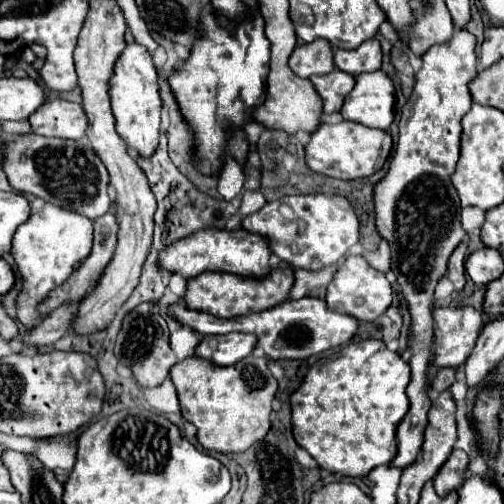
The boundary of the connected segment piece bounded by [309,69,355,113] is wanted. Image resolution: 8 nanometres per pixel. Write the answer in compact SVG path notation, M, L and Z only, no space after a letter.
M335 69L335 71L331 71L327 75L321 75L321 77L313 75L309 81L315 85L317 93L321 95L321 99L323 99L323 111L325 113L339 111L341 105L343 105L345 95L355 85L355 77L349 75L349 73L345 73L345 71L341 71L341 69Z

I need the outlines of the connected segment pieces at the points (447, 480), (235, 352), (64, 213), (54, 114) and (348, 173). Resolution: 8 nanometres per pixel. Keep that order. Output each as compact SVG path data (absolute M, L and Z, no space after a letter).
M453 449L449 455L449 461L441 465L437 477L433 479L435 491L439 495L447 495L453 489L459 489L461 483L465 481L465 473L469 467L469 455L463 449Z
M225 333L225 335L209 335L205 337L199 347L195 349L195 355L201 359L209 359L217 365L233 365L247 355L251 355L253 347L257 345L257 337L253 333Z
M45 203L39 213L33 213L13 235L13 257L23 277L23 293L17 299L17 319L29 329L35 327L41 317L37 305L47 297L51 289L61 285L91 253L93 221L77 211L63 209L53 203Z
M53 99L45 101L41 109L29 117L31 131L45 137L81 139L87 133L87 115L79 103Z
M341 121L335 125L321 123L319 129L311 133L311 141L305 147L305 151L307 151L307 165L313 171L335 179L359 179L379 171L387 161L391 147L393 141L387 131L371 129L353 121Z

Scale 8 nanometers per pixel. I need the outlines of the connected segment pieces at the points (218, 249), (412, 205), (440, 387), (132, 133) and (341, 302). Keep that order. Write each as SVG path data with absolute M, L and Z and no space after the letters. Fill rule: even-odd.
M201 229L199 233L191 233L189 237L173 241L173 245L167 245L159 257L157 265L167 273L179 273L185 279L193 279L203 271L227 271L243 277L265 277L269 267L269 255L271 249L267 241L261 235L249 233L245 229L227 231L227 229Z
M457 29L449 41L433 45L423 55L423 67L415 77L413 93L401 113L397 151L387 175L373 189L375 227L391 247L391 271L401 285L401 293L411 313L409 347L413 355L409 359L411 383L407 387L411 407L397 427L399 447L391 461L391 465L401 469L411 465L421 453L427 411L431 407L427 387L433 345L433 291L439 279L447 273L447 261L453 249L465 237L465 229L461 227L459 193L451 183L451 175L459 159L461 119L473 103L467 85L477 75L475 63L475 37L467 29Z
M439 369L439 371L435 373L431 391L433 391L435 395L437 395L437 393L443 393L443 391L449 389L453 383L455 383L455 371L453 371L453 369Z
M129 43L113 69L109 79L111 109L117 119L117 133L127 141L127 145L143 157L153 155L159 143L159 123L161 123L161 97L157 85L157 71L149 51L139 43Z
M349 255L349 257L339 265L333 281L329 283L325 301L327 301L329 309L333 309L333 311L337 311L337 313L353 315L353 317L357 317L359 321L375 321L379 315L383 315L383 313L387 311L387 307L391 305L391 297L393 297L393 291L391 291L391 283L387 281L385 273L373 269L363 257L359 257L359 255ZM357 297L363 299L361 305L355 305L355 299L357 299Z

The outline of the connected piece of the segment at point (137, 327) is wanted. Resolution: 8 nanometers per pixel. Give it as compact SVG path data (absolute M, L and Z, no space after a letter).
M141 303L135 307L123 321L123 327L117 335L115 355L121 363L131 367L133 375L141 383L141 387L157 387L169 375L171 367L177 363L171 347L169 347L169 329L163 317L153 313L153 303Z

